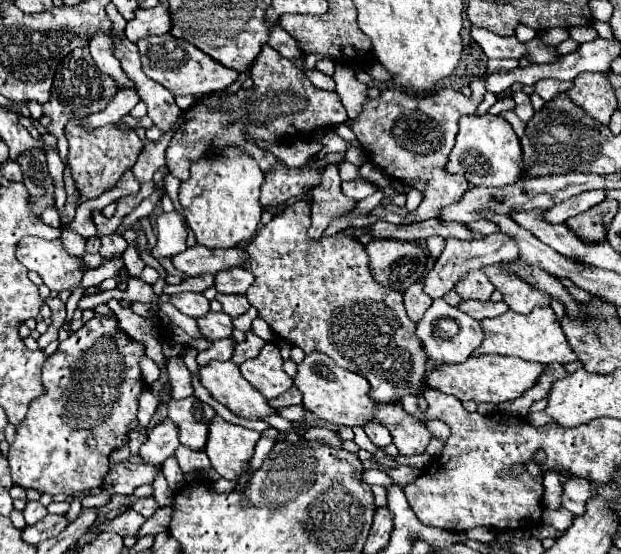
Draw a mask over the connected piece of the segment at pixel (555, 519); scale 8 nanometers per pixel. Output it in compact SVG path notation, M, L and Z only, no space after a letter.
M544 510L544 514L542 514L542 520L544 522L548 522L548 524L552 524L554 528L558 528L558 530L566 530L568 526L570 526L570 522L574 520L574 516L568 512L568 510Z

